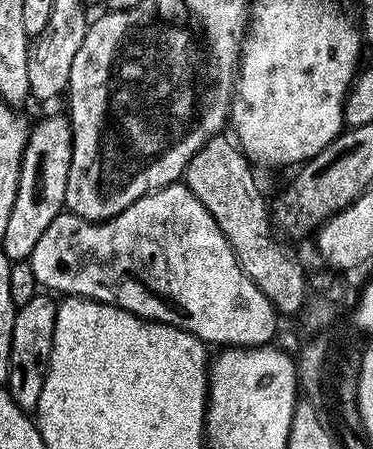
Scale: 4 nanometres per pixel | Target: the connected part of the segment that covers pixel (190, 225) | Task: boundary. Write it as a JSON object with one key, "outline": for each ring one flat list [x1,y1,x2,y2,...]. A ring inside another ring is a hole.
{"outline":[[174,184,165,186,162,190,153,190,147,196,135,200,135,204,131,204,131,208,123,208,123,212,119,212,105,222,90,222,87,218,62,212,55,216,51,224,44,229,43,236,36,241,34,251,27,260,31,264,31,272,35,272,38,287,44,288,54,295,93,298,97,302,116,304,119,308,123,308,135,316,146,318,148,322,162,322,168,326,186,330,206,344,214,342,217,348,264,346,272,343,279,334,279,329,277,330,279,315,274,310,271,300,267,300,267,296,263,296,263,292,259,292,259,288,255,288,253,281,243,272,243,268,235,260,235,252,231,252,223,232,219,232,219,224,215,224,215,220,211,216,211,212,207,212,207,208,203,208,203,204,199,204,199,200,195,200,195,196,184,184]]}

